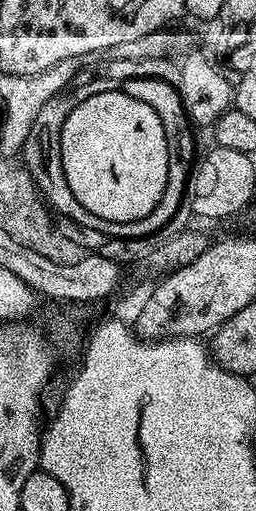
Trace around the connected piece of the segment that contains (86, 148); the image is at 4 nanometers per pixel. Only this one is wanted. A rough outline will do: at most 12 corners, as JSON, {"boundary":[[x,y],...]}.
{"boundary":[[122,89],[62,127],[70,192],[138,222],[166,189],[162,121]]}

